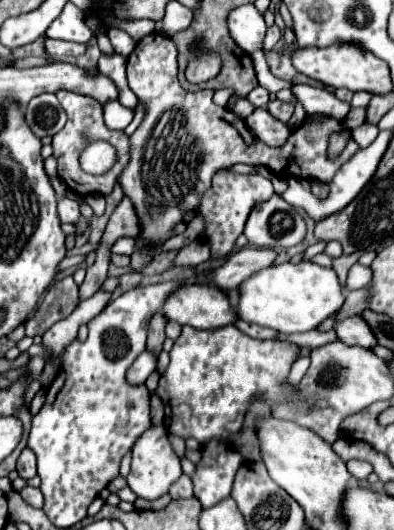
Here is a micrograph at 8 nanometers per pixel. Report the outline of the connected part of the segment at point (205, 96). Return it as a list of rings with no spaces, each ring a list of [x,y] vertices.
[[[150,33],[138,43],[134,53],[130,53],[126,65],[128,87],[144,103],[146,111],[142,123],[130,135],[130,163],[120,173],[124,195],[132,199],[140,217],[140,243],[150,241],[162,245],[172,227],[182,221],[184,213],[198,209],[200,193],[210,187],[210,181],[218,169],[236,163],[248,163],[264,165],[280,177],[318,179],[322,183],[330,183],[340,165],[358,151],[356,141],[350,139],[336,159],[328,159],[330,135],[346,129],[346,125],[334,117],[308,117],[298,129],[292,131],[292,137],[288,137],[288,141],[276,149],[256,141],[240,117],[212,101],[214,89],[190,93],[180,87],[176,77],[176,55],[176,45],[172,45],[170,37]]]

